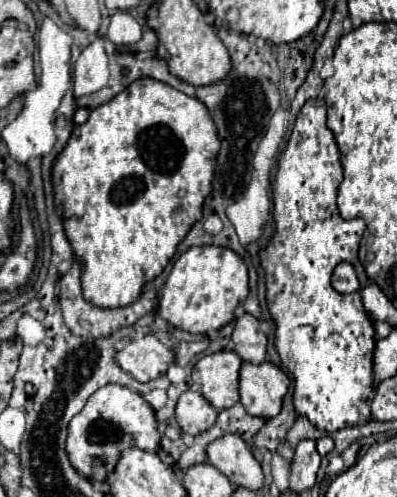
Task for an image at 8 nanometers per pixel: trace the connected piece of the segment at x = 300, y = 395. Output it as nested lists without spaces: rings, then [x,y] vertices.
[[[324,97],[308,99],[300,109],[290,141],[278,159],[278,171],[272,183],[276,233],[272,243],[262,251],[262,267],[266,271],[268,309],[276,321],[274,345],[276,351],[280,349],[282,363],[294,375],[294,407],[300,415],[308,417],[316,429],[330,433],[366,423],[370,419],[372,397],[378,389],[372,371],[372,353],[376,345],[374,321],[368,317],[368,313],[364,313],[360,291],[342,295],[330,285],[330,277],[338,261],[352,263],[360,285],[368,283],[364,267],[358,259],[358,247],[366,225],[362,219],[344,221],[340,217],[336,207],[336,191],[340,181],[340,151],[332,131],[326,127],[326,101]]]

